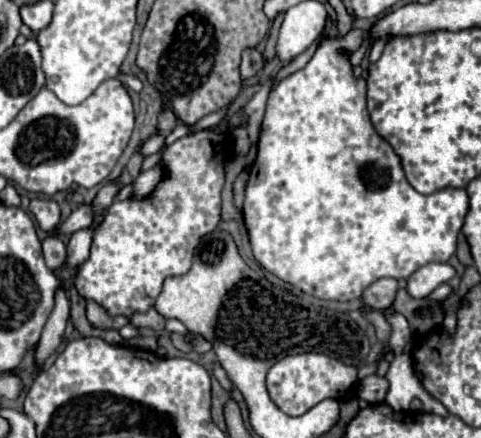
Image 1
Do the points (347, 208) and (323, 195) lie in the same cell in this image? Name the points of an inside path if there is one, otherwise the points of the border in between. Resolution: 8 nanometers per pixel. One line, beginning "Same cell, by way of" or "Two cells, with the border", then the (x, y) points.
Same cell, by way of (329, 213)

